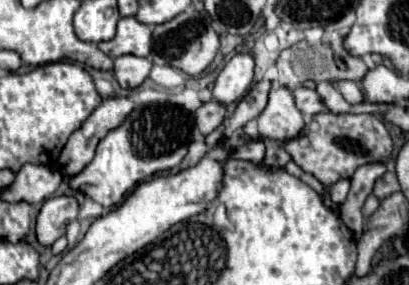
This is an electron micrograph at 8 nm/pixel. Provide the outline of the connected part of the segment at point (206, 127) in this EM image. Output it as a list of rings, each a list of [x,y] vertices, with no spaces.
[[[211,100],[211,102],[201,104],[195,110],[195,124],[197,124],[199,132],[203,136],[207,136],[207,134],[211,134],[223,122],[223,116],[225,116],[225,106],[217,104],[215,100]]]

